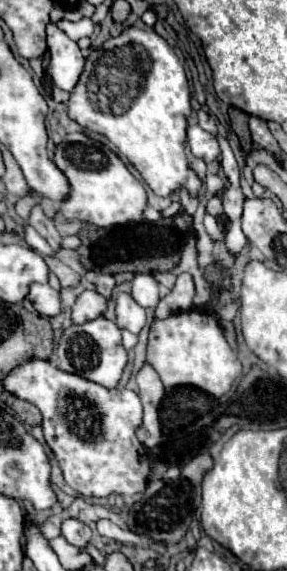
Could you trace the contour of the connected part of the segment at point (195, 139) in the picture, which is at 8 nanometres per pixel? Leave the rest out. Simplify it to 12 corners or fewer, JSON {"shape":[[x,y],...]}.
{"shape":[[190,125],[186,143],[194,157],[212,163],[220,155],[218,141],[200,125]]}

